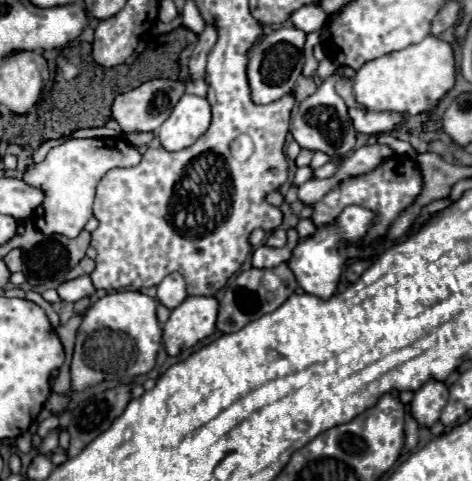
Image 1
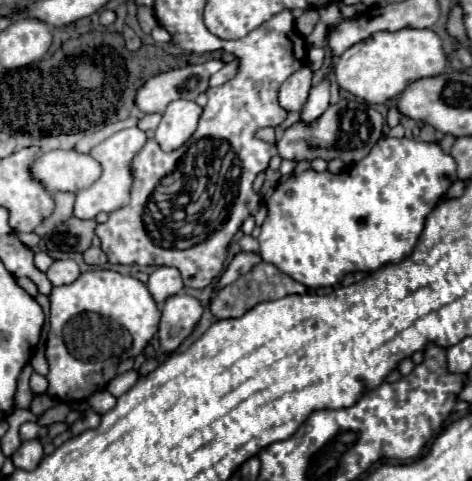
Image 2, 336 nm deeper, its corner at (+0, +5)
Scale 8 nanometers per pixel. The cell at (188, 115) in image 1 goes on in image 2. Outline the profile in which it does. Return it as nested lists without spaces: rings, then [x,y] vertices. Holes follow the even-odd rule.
[[[174,100],[162,114],[162,122],[156,128],[156,142],[164,152],[180,148],[196,130],[202,108],[194,100]]]

